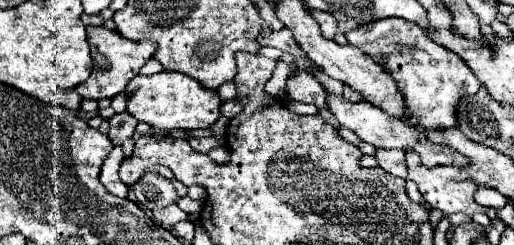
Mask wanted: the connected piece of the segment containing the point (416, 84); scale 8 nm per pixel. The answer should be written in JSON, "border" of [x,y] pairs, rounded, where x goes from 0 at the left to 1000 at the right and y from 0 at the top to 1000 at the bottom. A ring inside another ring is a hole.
{"border":[[[730,78],[714,102],[683,118],[671,135],[675,167],[710,216],[722,216],[737,265],[749,265],[765,306],[768,339],[784,396],[792,396],[792,445],[807,461],[823,510],[850,510],[858,527],[885,518],[885,429],[901,380],[924,380],[936,339],[924,298],[905,265],[905,249],[862,200],[862,184],[846,184],[835,151],[827,151],[823,118],[776,78]]]}

